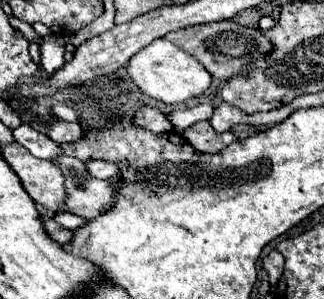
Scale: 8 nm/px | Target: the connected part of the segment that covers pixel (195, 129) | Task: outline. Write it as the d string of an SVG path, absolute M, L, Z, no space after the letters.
M198 122L190 128L186 128L182 132L182 136L200 152L210 152L210 154L216 154L220 152L222 148L226 148L228 144L232 144L236 140L236 136L232 132L226 132L226 134L218 134L214 132L214 128L210 126L210 122Z

